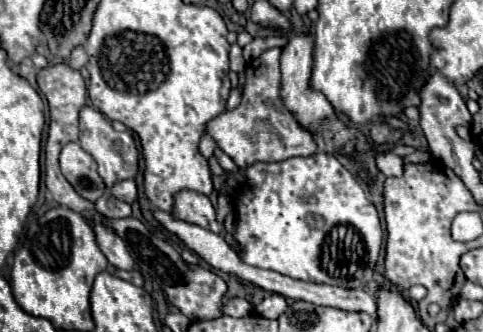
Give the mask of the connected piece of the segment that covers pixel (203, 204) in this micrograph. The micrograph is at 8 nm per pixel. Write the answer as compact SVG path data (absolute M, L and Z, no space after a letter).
M189 190L177 194L173 216L181 218L185 222L197 224L201 228L207 228L207 230L211 230L215 234L225 232L225 226L221 226L221 222L215 216L215 208L211 206L209 198L203 196L203 194L193 194Z

